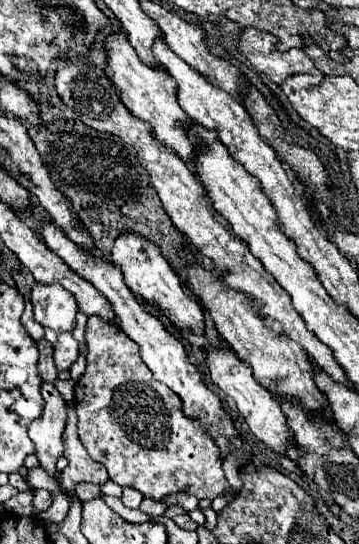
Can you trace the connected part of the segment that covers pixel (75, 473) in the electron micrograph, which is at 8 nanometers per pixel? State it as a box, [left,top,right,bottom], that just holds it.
[58,408,108,498]

